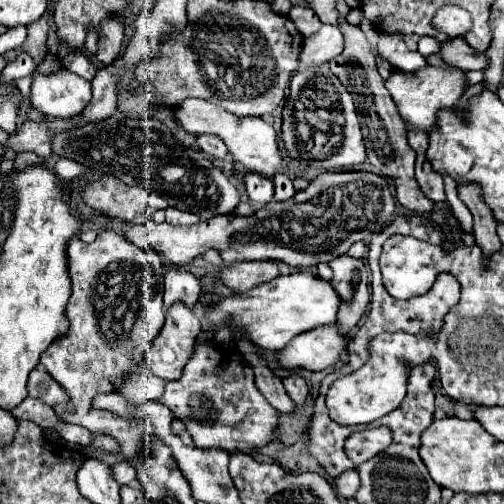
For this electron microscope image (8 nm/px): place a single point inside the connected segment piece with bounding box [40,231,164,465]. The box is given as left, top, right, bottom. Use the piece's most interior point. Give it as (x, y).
(105, 274)

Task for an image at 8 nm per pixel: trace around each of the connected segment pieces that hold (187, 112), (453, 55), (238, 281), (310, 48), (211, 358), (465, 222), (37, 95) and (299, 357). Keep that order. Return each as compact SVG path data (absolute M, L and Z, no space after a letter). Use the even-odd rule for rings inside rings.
M186 99L184 103L176 105L174 109L174 121L192 135L202 135L202 133L214 133L218 135L230 153L234 153L234 159L258 173L264 173L266 177L272 177L282 169L282 157L276 147L276 131L270 123L266 123L260 117L248 117L248 119L238 119L236 115L228 113L224 107L216 103L208 103L202 99Z
M462 37L440 43L440 57L446 63L456 65L456 67L460 67L464 71L486 69L488 67L488 57L484 53L478 53L476 49L472 49L466 43L466 39L462 39Z
M250 261L250 263L232 263L224 267L218 279L232 291L248 291L260 283L272 281L278 277L278 267L270 261Z
M324 25L318 33L306 37L300 49L300 63L322 65L342 53L342 33L336 25Z
M196 343L194 355L184 367L178 381L168 381L162 405L170 407L176 419L192 419L194 423L184 423L192 433L194 445L200 449L222 447L226 451L256 449L270 443L276 437L276 409L260 395L254 373L236 355L228 355L224 365L224 355L218 349Z
M442 175L442 177L445 185L446 197L452 208L453 214L460 222L463 230L467 233L473 234L473 217L468 208L458 197L456 182L449 175Z
M60 69L52 75L34 75L32 105L48 117L70 119L84 111L92 99L90 81Z
M334 325L314 327L312 331L304 331L304 335L296 335L288 347L276 351L276 359L282 369L304 369L314 373L338 365L340 351L346 349L346 345L348 337L342 337Z

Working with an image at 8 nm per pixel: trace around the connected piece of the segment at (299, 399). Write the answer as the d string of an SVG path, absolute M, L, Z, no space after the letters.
M298 375L290 377L290 379L284 379L284 387L286 387L286 393L290 395L290 399L294 401L294 405L302 407L306 403L306 397L308 397L308 385L304 379L300 379Z

